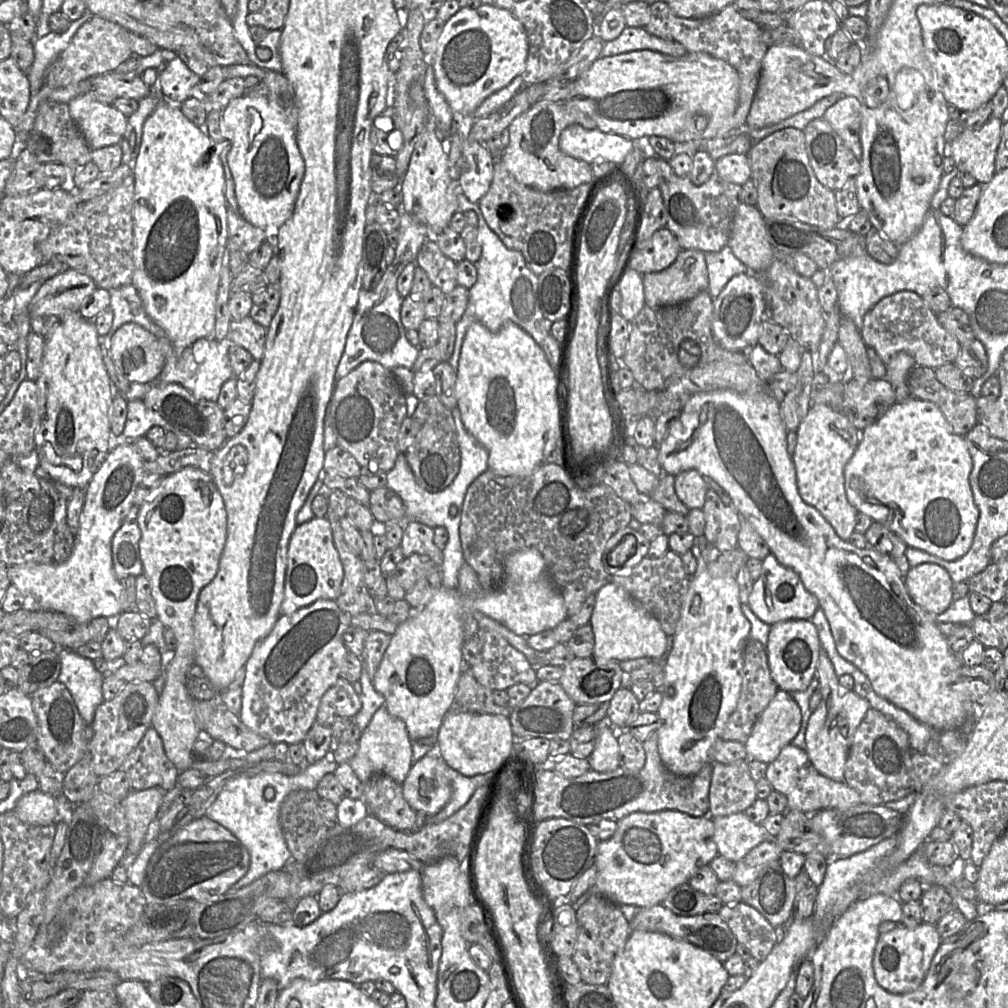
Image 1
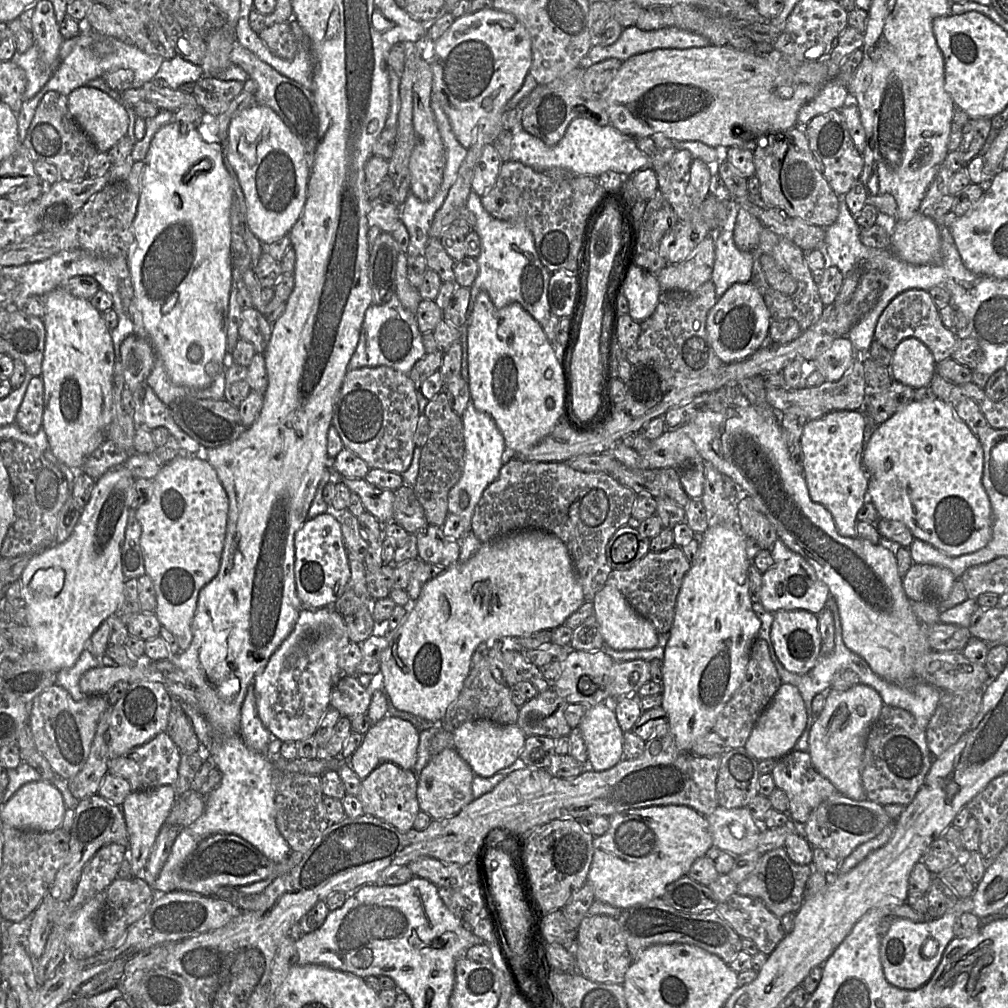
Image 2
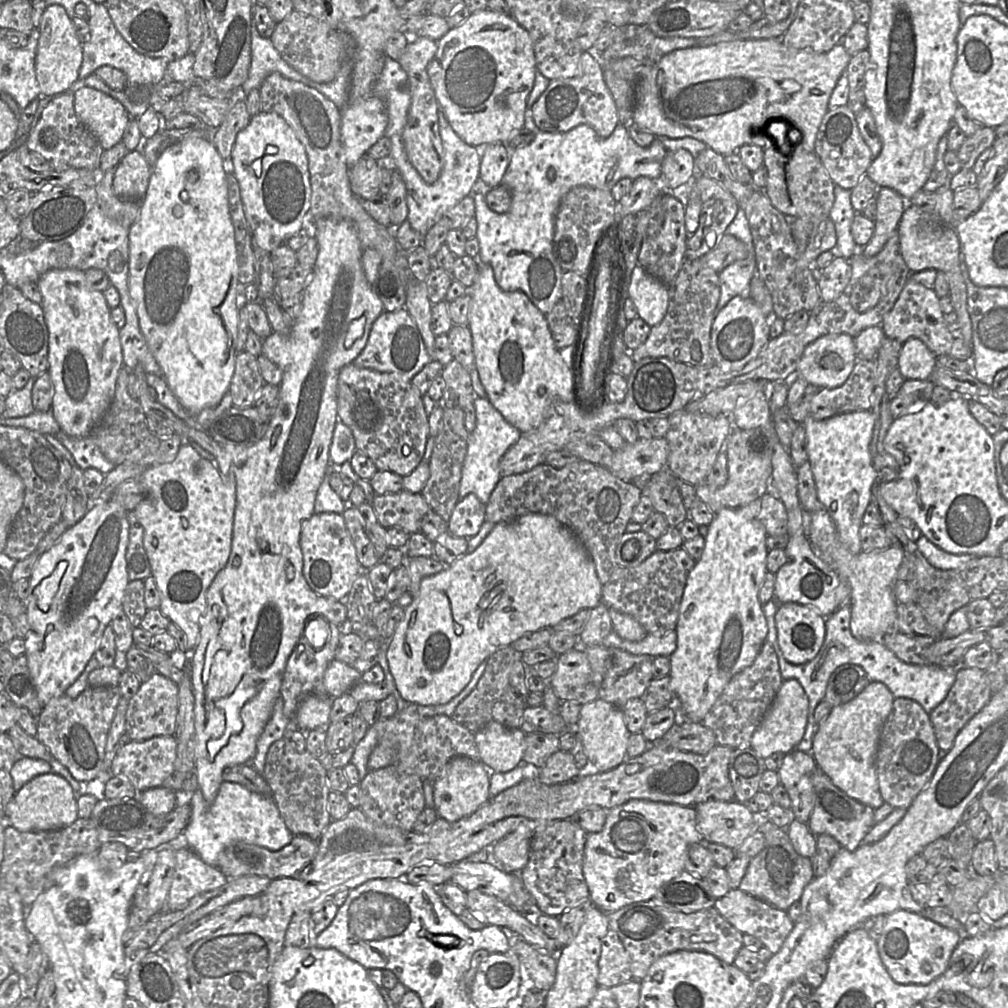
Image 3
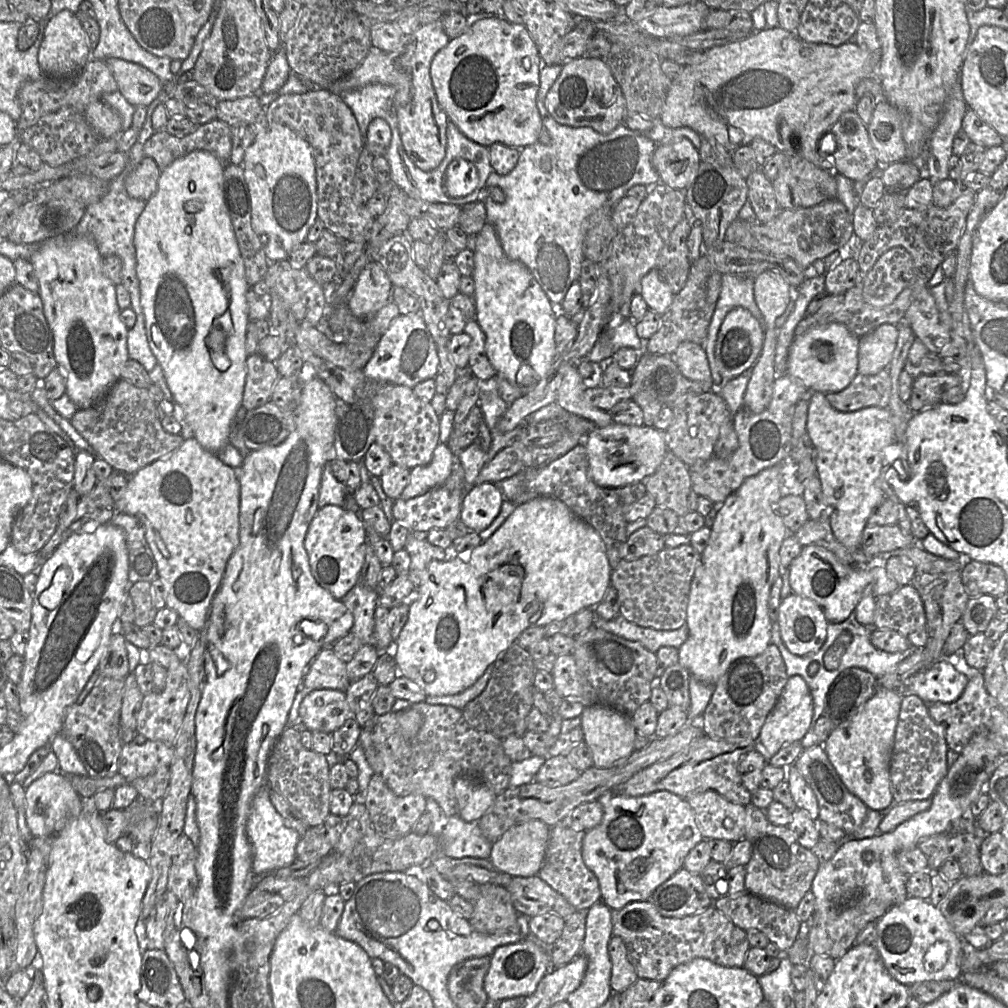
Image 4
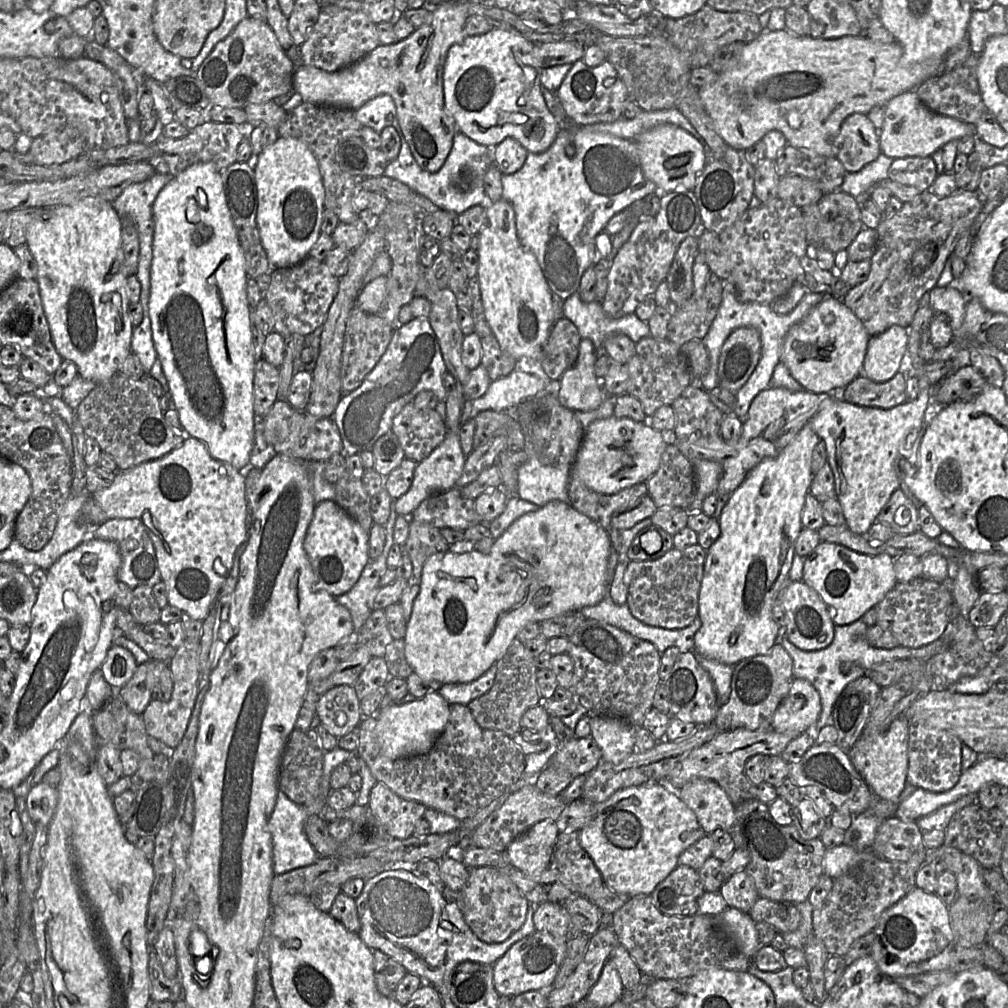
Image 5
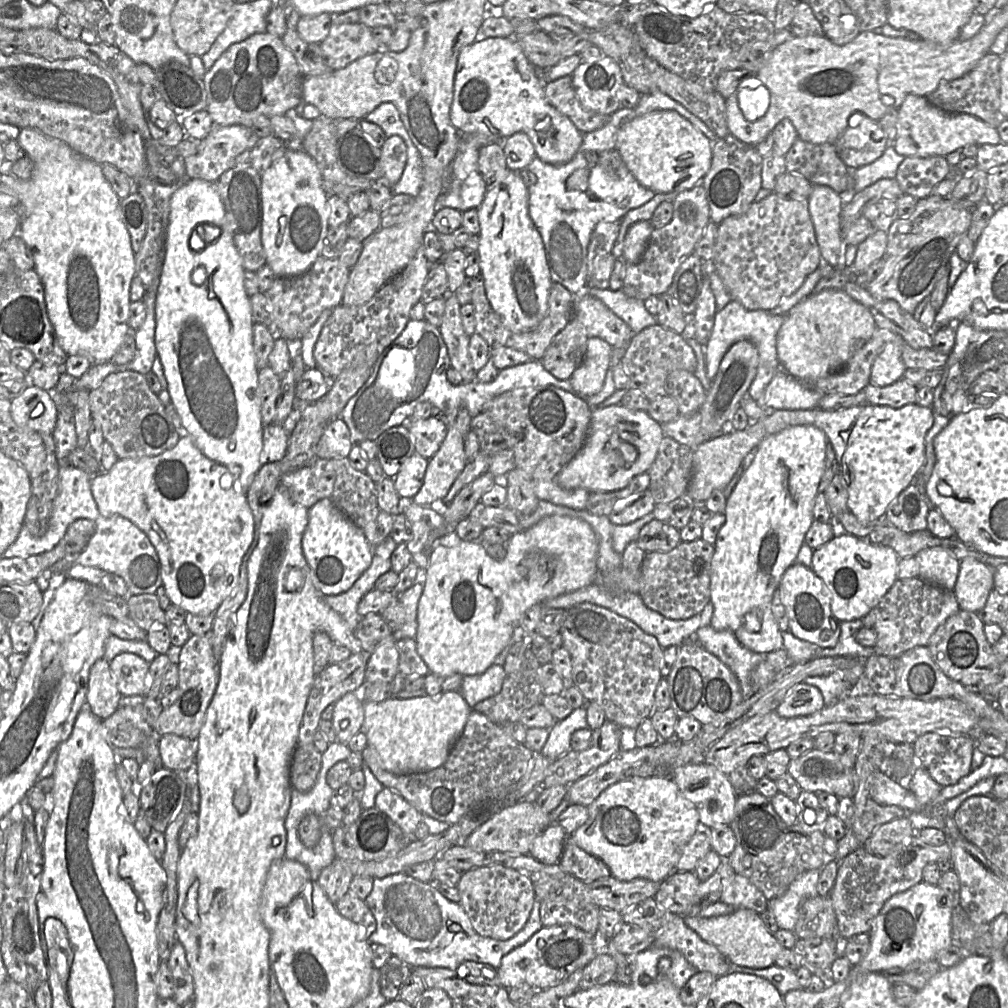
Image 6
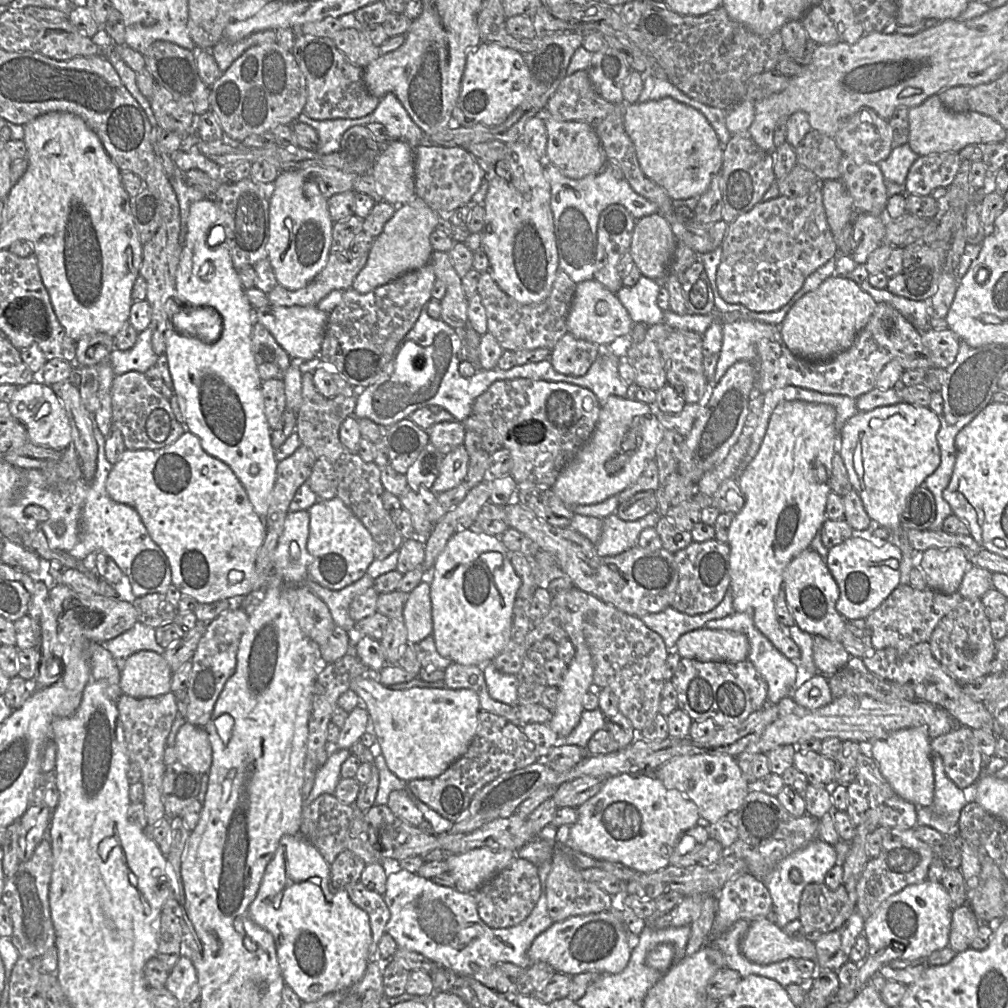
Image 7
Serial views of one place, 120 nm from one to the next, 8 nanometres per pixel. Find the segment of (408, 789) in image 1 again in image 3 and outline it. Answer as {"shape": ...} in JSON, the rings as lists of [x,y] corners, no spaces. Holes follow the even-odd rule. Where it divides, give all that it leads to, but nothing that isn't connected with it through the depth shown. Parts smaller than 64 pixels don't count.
{"shape":[[[467,756],[453,757],[433,784],[434,810],[438,817],[455,822],[476,812],[489,799],[491,771],[480,761]]]}

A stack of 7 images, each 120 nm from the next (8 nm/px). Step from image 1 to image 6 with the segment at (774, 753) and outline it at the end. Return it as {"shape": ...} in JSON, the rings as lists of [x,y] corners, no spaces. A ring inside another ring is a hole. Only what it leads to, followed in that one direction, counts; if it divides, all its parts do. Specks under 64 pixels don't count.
{"shape":[[[799,683],[791,687],[776,712],[784,718],[814,714],[825,706],[820,690],[812,685]]]}

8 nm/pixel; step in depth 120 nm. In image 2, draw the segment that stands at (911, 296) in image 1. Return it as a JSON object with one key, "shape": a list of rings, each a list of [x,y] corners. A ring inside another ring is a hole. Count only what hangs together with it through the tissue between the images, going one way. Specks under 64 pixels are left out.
{"shape":[[[921,289],[907,290],[897,295],[880,315],[875,331],[874,340],[893,352],[905,339],[915,338],[923,342],[932,352],[938,364],[951,358],[958,343],[957,335],[946,328],[939,314],[939,309],[933,302],[929,291]]]}

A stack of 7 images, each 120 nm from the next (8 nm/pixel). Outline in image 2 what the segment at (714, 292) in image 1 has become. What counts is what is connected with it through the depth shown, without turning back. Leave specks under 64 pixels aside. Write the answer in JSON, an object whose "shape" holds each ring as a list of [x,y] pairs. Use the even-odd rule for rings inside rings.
{"shape":[[[735,210],[724,227],[715,235],[715,262],[712,282],[717,300],[735,283],[751,282],[753,253],[737,248],[733,238]]]}

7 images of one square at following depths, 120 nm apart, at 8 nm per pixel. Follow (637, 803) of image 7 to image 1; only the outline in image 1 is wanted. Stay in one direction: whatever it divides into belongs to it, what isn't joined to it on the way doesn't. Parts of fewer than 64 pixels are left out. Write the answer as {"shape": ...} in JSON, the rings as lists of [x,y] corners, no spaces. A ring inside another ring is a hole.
{"shape":[[[662,810],[653,813],[633,812],[617,822],[617,830],[610,839],[598,841],[597,852],[594,859],[597,878],[595,888],[592,890],[592,892],[596,892],[604,896],[615,904],[634,905],[638,908],[652,907],[656,904],[662,904],[672,889],[683,883],[687,883],[689,879],[698,871],[698,869],[705,865],[708,865],[717,855],[717,845],[714,841],[714,823],[711,817],[694,817],[676,810]]]}

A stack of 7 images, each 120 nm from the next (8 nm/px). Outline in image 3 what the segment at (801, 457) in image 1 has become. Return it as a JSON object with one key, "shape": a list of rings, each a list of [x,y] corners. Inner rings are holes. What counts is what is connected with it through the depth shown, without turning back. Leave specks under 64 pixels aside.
{"shape":[[[871,410],[835,415],[821,421],[807,417],[803,423],[817,497],[833,519],[840,541],[852,554],[862,551],[859,531],[865,510],[871,503],[876,477],[869,452],[874,424]]]}

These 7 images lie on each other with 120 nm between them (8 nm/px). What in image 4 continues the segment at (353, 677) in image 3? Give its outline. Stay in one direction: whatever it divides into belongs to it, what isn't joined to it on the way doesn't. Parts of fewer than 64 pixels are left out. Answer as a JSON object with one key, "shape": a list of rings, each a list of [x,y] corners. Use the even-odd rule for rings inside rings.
{"shape":[[[326,647],[320,651],[306,669],[301,689],[305,689],[306,692],[319,689],[346,692],[351,683],[346,663],[336,656],[333,647]]]}

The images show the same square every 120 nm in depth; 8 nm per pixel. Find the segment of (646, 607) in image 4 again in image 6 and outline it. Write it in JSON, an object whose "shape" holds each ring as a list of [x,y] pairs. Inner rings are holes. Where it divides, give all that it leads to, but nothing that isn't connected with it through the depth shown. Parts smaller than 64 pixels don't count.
{"shape":[[[698,539],[681,542],[668,553],[647,553],[641,564],[640,590],[643,603],[661,616],[683,621],[700,614],[710,603],[711,561],[714,545]]]}

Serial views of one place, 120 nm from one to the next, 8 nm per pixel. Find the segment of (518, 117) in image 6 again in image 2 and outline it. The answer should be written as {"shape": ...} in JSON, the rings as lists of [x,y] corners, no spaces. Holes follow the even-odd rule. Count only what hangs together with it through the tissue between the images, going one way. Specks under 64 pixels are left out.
{"shape":[[[481,9],[453,22],[435,41],[429,62],[433,94],[447,115],[456,139],[468,149],[477,139],[480,122],[501,117],[508,101],[521,89],[532,64],[531,39],[524,25],[512,14],[496,9]]]}

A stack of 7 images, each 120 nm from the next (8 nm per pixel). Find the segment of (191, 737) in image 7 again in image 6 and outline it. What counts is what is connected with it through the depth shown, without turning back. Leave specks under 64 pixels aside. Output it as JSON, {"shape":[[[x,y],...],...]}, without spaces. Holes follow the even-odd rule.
{"shape":[[[163,734],[158,739],[159,755],[163,767],[186,771],[195,764],[196,743],[176,734]]]}

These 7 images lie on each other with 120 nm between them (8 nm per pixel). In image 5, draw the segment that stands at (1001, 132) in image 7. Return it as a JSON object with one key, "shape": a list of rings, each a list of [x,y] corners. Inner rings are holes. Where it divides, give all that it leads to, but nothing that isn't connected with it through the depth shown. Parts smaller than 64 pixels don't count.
{"shape":[[[915,91],[905,92],[885,105],[885,121],[879,131],[881,153],[892,158],[931,157],[937,150],[952,140],[975,135],[972,124],[930,111]]]}

